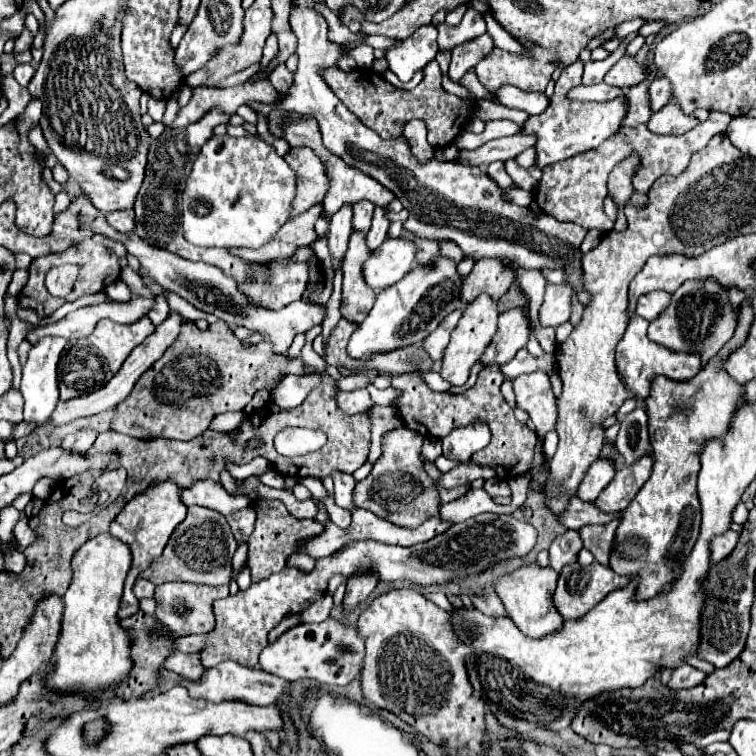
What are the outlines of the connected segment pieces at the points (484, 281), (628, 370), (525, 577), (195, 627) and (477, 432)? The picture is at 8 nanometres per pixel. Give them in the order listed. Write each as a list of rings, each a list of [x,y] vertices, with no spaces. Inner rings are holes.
[[[478,259],[470,275],[462,281],[460,301],[470,303],[478,295],[486,293],[498,301],[514,283],[514,273],[502,265],[500,259]]]
[[[638,315],[630,317],[626,333],[622,335],[622,341],[618,341],[618,345],[616,345],[616,369],[618,369],[618,375],[622,377],[622,381],[630,389],[636,391],[640,401],[648,395],[650,379],[654,375],[664,375],[664,377],[674,379],[674,381],[686,381],[686,379],[696,377],[698,371],[702,369],[698,353],[674,353],[674,351],[650,341],[646,337],[646,329],[648,329],[648,325],[644,325],[642,317],[638,317]]]
[[[538,563],[522,565],[520,569],[494,579],[494,591],[500,597],[506,613],[516,623],[516,627],[528,637],[544,637],[562,627],[562,615],[556,611],[552,593],[556,589],[558,573],[550,567],[540,567]]]
[[[164,583],[158,585],[154,591],[156,599],[156,611],[160,623],[166,623],[166,627],[174,635],[196,635],[196,633],[208,633],[214,627],[214,613],[212,603],[220,597],[228,597],[228,587],[210,587],[210,585],[194,585],[194,583]]]
[[[470,423],[454,429],[442,439],[442,455],[454,461],[468,461],[476,451],[490,443],[490,429],[486,423]]]

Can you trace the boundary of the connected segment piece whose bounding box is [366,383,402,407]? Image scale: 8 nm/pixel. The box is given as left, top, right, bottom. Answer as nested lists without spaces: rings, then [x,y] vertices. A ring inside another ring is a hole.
[[[369,383],[366,389],[368,390],[368,393],[372,395],[374,403],[376,403],[376,405],[384,405],[384,407],[394,407],[396,399],[402,395],[402,391],[400,391],[400,389],[388,387],[388,389],[380,391],[380,389],[376,389],[372,383]]]

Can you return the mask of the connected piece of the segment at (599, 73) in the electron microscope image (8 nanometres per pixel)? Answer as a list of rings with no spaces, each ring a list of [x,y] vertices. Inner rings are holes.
[[[630,33],[630,35],[626,35],[626,37],[622,37],[622,45],[614,51],[614,53],[610,53],[604,61],[588,61],[586,65],[584,65],[584,75],[582,75],[582,85],[594,85],[594,83],[600,83],[602,79],[604,79],[604,75],[610,71],[610,67],[618,61],[618,57],[622,57],[624,53],[626,53],[626,45],[636,37],[638,33]]]

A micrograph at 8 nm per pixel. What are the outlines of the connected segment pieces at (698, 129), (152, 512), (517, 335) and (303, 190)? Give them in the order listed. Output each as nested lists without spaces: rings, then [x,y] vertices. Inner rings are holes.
[[[712,111],[704,123],[698,123],[692,131],[688,131],[684,135],[654,135],[646,129],[646,125],[638,125],[638,127],[622,125],[618,129],[618,133],[614,133],[610,139],[606,139],[598,149],[578,153],[562,163],[546,165],[546,169],[542,169],[542,179],[538,181],[534,201],[538,203],[542,213],[556,217],[556,221],[570,221],[584,229],[610,231],[612,225],[610,225],[610,221],[606,221],[604,199],[608,195],[608,175],[614,169],[614,165],[618,165],[628,155],[636,153],[642,159],[642,167],[638,169],[638,173],[634,173],[634,189],[644,193],[650,189],[650,185],[660,175],[682,173],[688,167],[688,161],[696,151],[706,147],[714,135],[726,131],[730,119],[732,117],[728,113]]]
[[[160,483],[156,487],[150,487],[146,493],[136,495],[130,505],[122,509],[122,513],[110,523],[110,535],[126,543],[132,551],[132,567],[130,573],[126,575],[126,585],[124,585],[124,595],[122,595],[122,607],[118,609],[118,619],[130,617],[132,613],[138,613],[138,599],[132,593],[132,585],[138,579],[140,571],[144,571],[166,547],[174,527],[178,521],[186,517],[186,505],[180,501],[180,487],[174,483]]]
[[[510,309],[498,317],[498,333],[478,359],[484,367],[508,363],[528,341],[528,319],[524,309]]]
[[[308,147],[292,149],[286,157],[286,163],[296,171],[298,177],[298,193],[294,197],[294,205],[290,211],[290,219],[308,211],[312,205],[322,203],[328,191],[328,177],[324,173],[324,165],[320,157]]]

